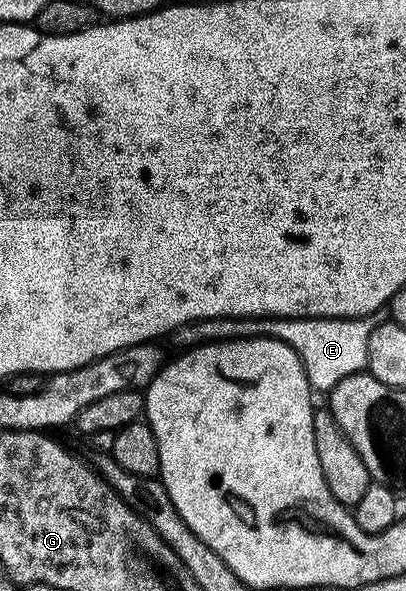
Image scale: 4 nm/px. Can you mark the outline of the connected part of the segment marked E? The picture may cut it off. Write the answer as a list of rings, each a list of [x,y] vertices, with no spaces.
[[[249,316],[247,318],[217,318],[216,320],[195,320],[190,324],[193,332],[191,344],[217,344],[220,340],[258,340],[270,338],[285,342],[301,358],[305,366],[305,374],[309,378],[312,389],[316,393],[330,394],[335,387],[345,378],[357,376],[368,371],[367,359],[369,358],[369,342],[373,338],[377,327],[374,319],[365,320],[276,320],[261,316]]]

